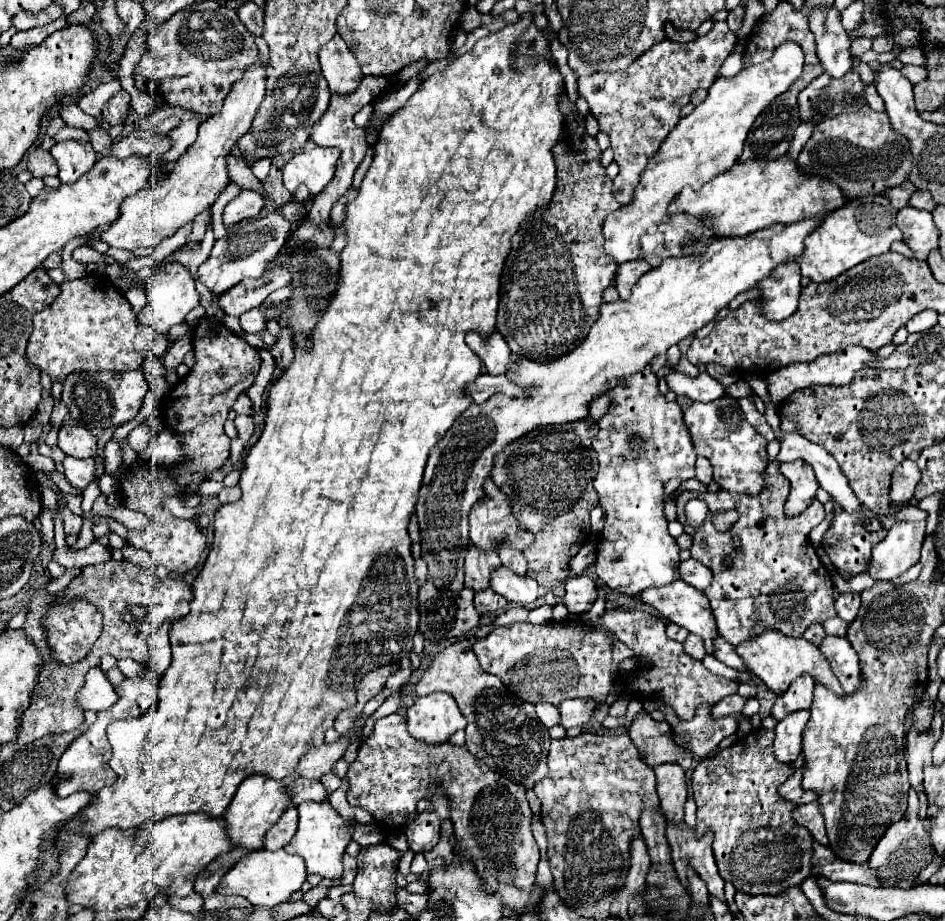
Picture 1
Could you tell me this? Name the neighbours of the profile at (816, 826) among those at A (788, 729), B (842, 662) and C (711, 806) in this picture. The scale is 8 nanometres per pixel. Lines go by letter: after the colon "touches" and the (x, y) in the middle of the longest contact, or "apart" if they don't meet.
A: apart
B: apart
C: touches (801, 825)

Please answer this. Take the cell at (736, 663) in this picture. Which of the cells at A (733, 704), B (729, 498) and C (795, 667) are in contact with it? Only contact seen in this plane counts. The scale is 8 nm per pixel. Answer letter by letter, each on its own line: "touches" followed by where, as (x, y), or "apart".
A: apart
B: touches (725, 639)
C: touches (742, 659)

